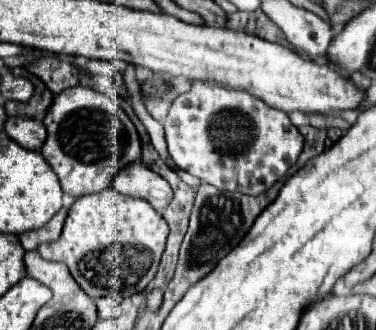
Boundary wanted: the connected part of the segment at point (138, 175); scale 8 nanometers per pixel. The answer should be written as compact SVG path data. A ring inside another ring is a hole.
M140 160L136 164L128 164L128 168L120 170L114 176L112 184L122 196L142 198L142 200L150 202L152 208L160 214L172 200L170 184L160 174L156 174L148 166L144 166Z

